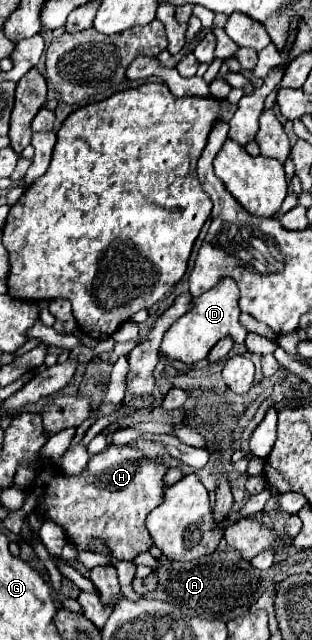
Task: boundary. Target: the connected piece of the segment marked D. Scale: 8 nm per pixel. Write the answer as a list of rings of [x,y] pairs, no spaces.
[[[224,281],[224,285],[218,285],[216,289],[210,289],[208,293],[200,295],[194,303],[194,309],[190,309],[184,317],[180,317],[180,321],[176,321],[176,325],[172,325],[172,329],[168,329],[162,339],[160,353],[170,361],[192,365],[204,359],[210,349],[228,335],[234,337],[236,343],[244,343],[248,331],[238,323],[238,317],[240,309],[236,305],[236,285],[232,285],[232,281]]]

